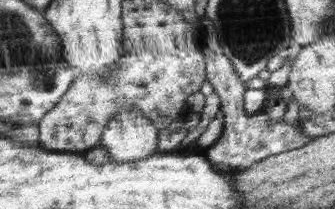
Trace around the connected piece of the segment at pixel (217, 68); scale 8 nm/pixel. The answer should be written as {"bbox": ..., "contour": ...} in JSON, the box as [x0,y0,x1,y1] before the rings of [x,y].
{"bbox":[197,35,313,175],"contour":[[[197,35],[199,43],[203,46],[205,58],[208,59],[208,79],[213,86],[213,91],[221,101],[221,111],[224,113],[225,122],[220,137],[205,151],[207,159],[213,164],[217,171],[226,175],[234,174],[259,163],[272,156],[281,155],[287,151],[296,150],[313,141],[300,125],[287,123],[285,119],[281,121],[271,121],[266,112],[250,116],[244,108],[245,94],[247,88],[241,83],[241,75],[233,62],[223,54],[215,53],[205,47],[202,42],[202,35]]]}

